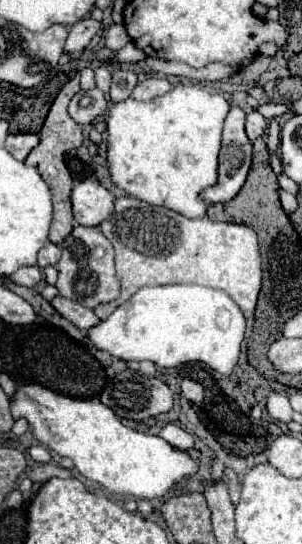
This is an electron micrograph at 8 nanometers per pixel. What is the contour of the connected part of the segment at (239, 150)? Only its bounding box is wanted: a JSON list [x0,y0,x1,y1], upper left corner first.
[200,106,252,202]

